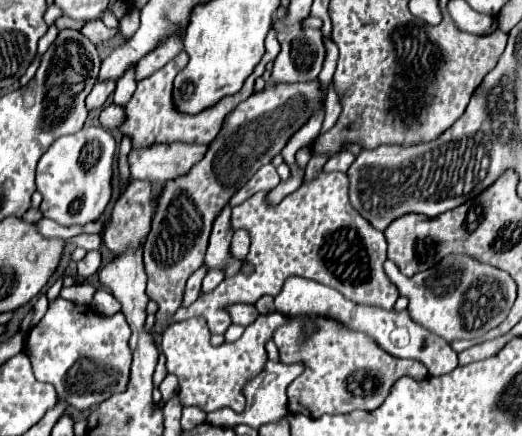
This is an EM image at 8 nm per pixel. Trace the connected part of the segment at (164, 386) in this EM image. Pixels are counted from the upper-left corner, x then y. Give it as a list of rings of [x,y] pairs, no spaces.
[[[168,374],[159,385],[159,390],[162,394],[162,401],[166,402],[170,400],[176,394],[177,389],[177,377],[175,375]]]

